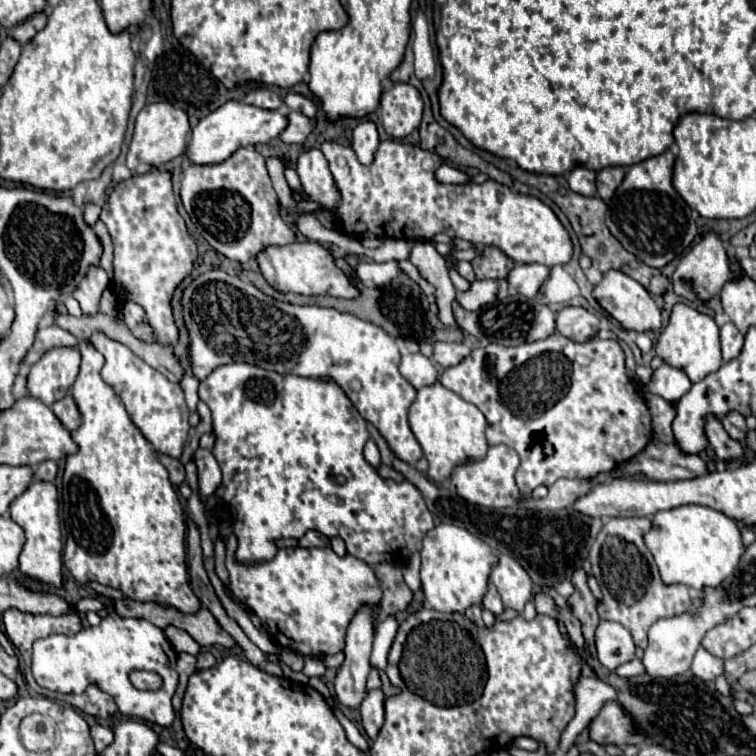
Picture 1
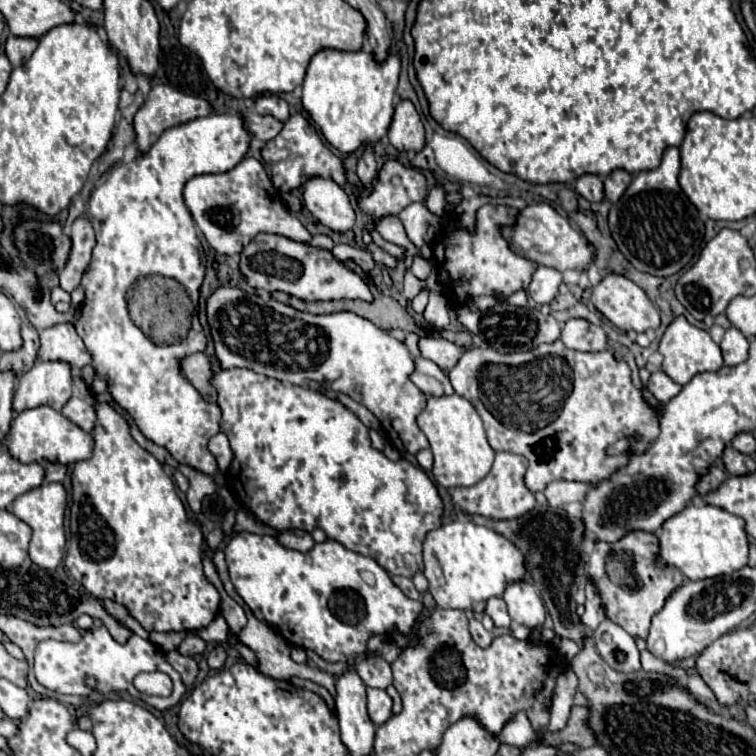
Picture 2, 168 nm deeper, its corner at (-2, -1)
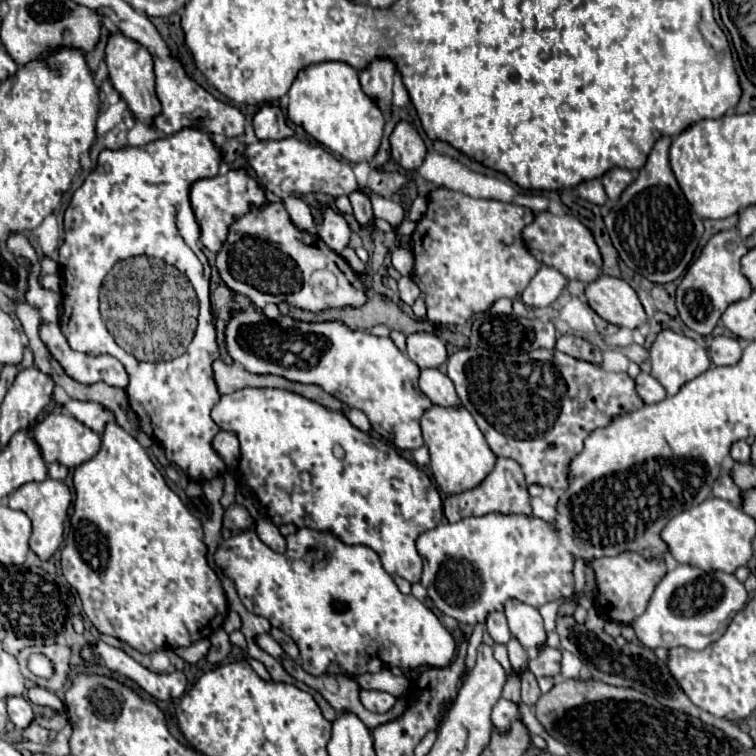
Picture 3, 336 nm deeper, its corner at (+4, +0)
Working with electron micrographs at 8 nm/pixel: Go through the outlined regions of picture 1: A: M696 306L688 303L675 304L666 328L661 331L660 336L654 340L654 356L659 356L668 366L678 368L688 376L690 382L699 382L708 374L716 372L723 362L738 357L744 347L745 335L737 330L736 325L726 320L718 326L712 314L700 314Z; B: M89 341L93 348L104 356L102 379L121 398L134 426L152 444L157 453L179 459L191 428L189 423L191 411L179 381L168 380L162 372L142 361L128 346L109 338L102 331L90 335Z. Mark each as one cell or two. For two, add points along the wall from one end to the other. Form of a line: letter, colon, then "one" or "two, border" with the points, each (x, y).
A: two, border (720, 326), (718, 328), (718, 337), (723, 361)
B: one

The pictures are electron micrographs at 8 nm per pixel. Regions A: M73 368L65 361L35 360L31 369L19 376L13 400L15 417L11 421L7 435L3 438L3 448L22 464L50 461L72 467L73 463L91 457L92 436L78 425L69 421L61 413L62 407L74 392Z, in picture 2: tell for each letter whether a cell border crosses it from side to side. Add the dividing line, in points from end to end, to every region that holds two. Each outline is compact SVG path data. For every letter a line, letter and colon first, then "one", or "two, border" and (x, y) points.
A: two, border (15, 412), (41, 404), (47, 404), (60, 412)

